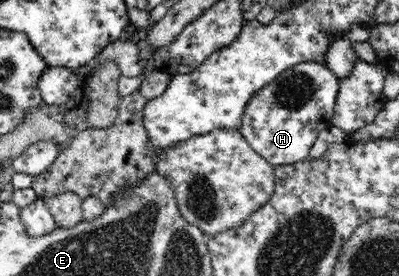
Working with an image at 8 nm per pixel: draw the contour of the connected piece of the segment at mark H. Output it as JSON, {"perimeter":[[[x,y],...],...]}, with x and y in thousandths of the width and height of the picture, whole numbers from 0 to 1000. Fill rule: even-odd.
{"perimeter":[[[779,221],[737,236],[629,341],[596,471],[627,533],[679,601],[774,576],[772,554],[797,482],[832,457],[850,315],[852,286],[815,232]]]}

